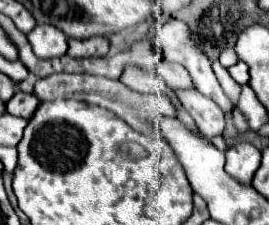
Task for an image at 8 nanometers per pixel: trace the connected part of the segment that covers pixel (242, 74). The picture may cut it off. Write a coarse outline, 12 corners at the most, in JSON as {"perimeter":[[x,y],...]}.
{"perimeter":[[243,61],[229,67],[239,85],[249,81],[249,69]]}

